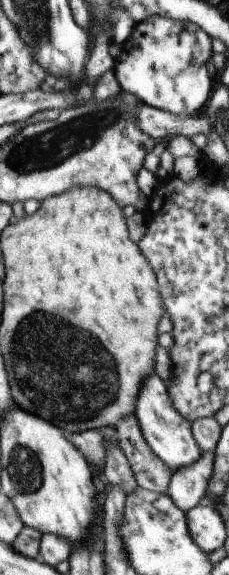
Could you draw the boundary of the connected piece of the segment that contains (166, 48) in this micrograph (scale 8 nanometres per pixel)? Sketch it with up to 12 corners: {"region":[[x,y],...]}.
{"region":[[169,17],[116,47],[123,91],[197,115],[213,80],[213,40]]}

